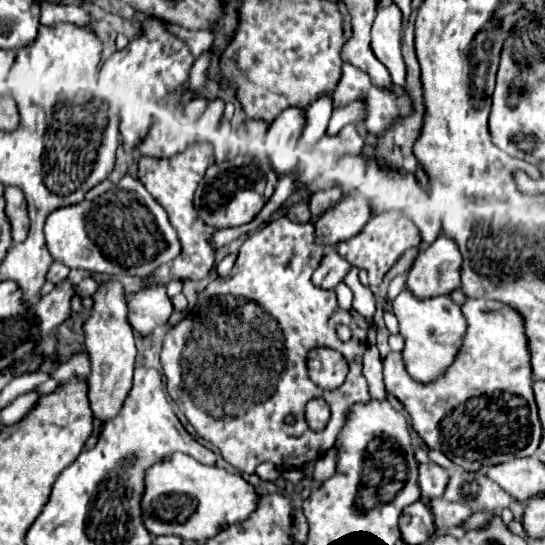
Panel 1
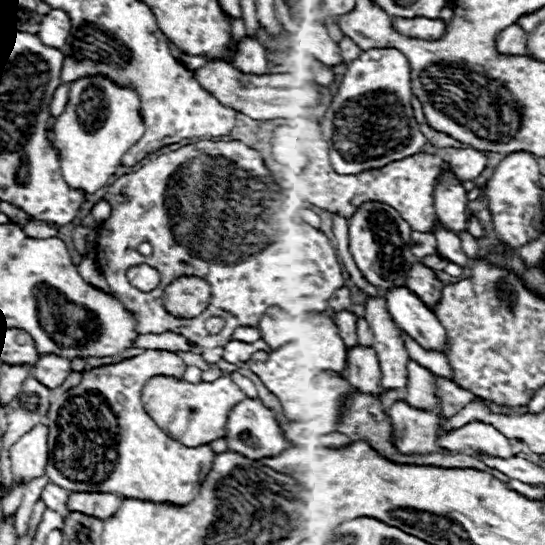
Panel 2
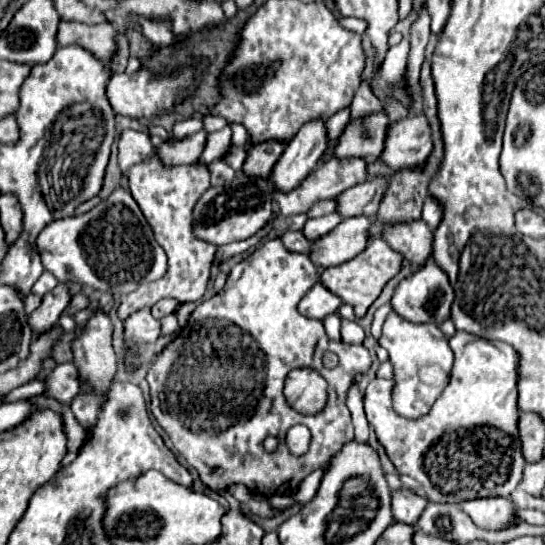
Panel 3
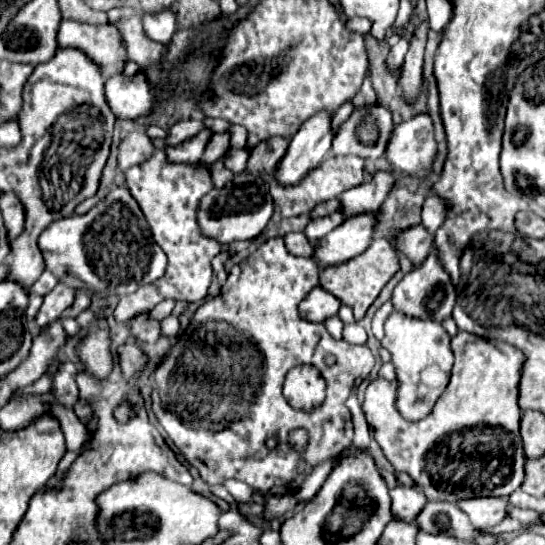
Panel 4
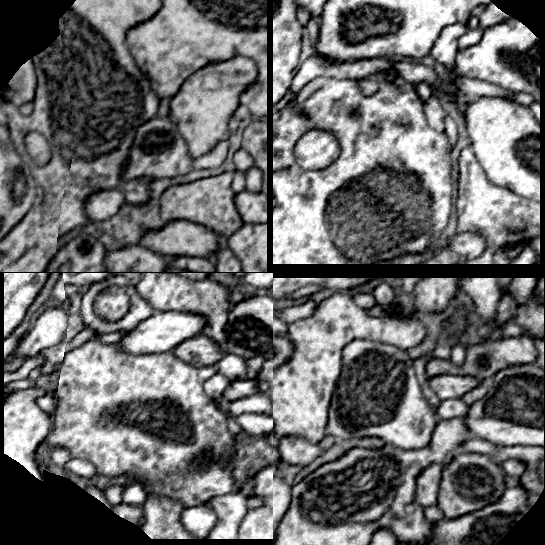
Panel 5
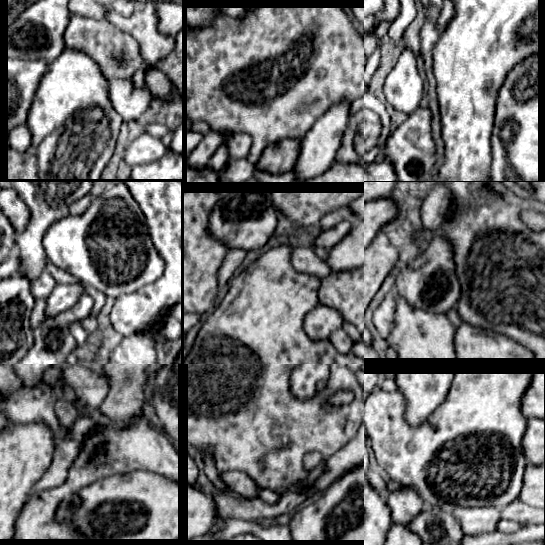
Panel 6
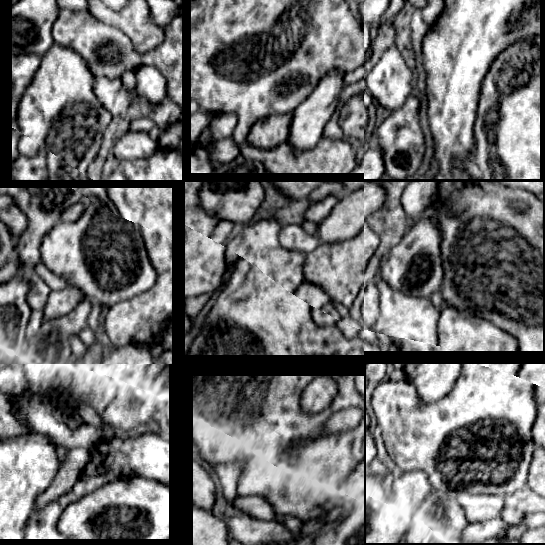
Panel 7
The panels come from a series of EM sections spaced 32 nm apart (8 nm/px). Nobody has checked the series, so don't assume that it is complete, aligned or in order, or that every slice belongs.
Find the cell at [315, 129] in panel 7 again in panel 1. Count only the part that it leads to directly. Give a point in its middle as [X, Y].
[283, 138]

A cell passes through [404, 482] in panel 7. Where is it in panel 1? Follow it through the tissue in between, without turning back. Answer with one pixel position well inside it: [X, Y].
[432, 478]

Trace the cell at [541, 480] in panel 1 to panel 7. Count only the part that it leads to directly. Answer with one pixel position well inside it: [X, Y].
[479, 508]

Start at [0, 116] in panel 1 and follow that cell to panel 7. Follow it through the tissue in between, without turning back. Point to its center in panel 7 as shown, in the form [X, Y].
[28, 147]

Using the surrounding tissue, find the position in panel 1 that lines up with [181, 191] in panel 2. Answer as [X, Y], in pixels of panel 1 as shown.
[224, 400]

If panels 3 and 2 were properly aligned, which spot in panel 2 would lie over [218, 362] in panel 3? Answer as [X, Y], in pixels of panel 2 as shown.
[236, 216]

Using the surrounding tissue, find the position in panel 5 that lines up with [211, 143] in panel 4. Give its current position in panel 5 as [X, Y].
[239, 397]

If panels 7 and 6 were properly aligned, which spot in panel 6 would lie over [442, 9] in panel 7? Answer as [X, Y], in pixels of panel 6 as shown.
[456, 18]

